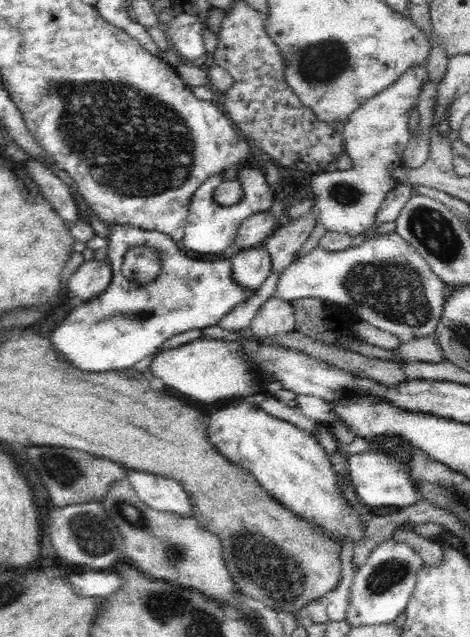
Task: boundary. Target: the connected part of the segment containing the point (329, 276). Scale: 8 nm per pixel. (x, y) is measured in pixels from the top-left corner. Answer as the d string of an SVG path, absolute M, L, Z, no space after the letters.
M394 231L369 235L361 246L338 252L328 252L318 245L282 270L274 297L285 301L312 297L346 305L360 320L394 334L403 343L436 330L440 314L444 314L448 286L434 274L428 261Z

